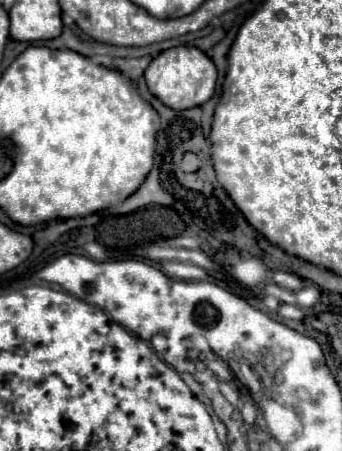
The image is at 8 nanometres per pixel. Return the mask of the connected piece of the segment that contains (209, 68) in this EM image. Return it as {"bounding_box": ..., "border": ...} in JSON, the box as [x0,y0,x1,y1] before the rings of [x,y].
{"bounding_box":[144,45,218,111],"border":[[[180,45],[180,47],[166,49],[156,59],[152,59],[144,77],[150,93],[156,95],[166,107],[174,111],[184,111],[190,107],[198,107],[212,97],[218,73],[212,59],[206,57],[200,49]]]}

